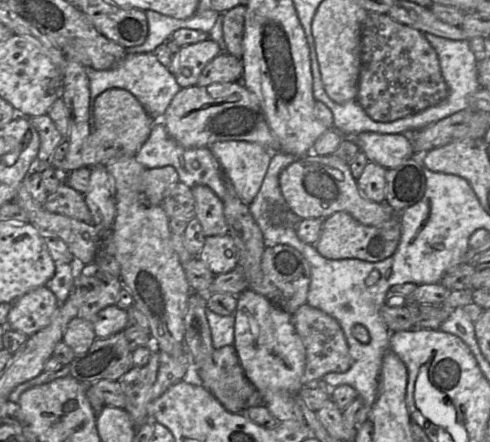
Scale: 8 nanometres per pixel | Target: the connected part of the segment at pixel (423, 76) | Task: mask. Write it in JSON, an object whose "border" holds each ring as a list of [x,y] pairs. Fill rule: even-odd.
{"border":[[[368,11],[361,25],[361,70],[358,81],[358,95],[357,95],[357,100],[364,109],[364,111],[367,113],[367,115],[374,121],[384,123],[392,122],[411,115],[415,115],[431,106],[437,105],[438,103],[445,100],[448,95],[449,88],[442,76],[438,55],[435,49],[425,38],[424,33],[421,32],[420,30],[416,30],[405,24],[399,23],[391,19],[387,14]]]}

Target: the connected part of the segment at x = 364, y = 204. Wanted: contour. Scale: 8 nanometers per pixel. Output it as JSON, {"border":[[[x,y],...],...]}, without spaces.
{"border":[[[308,154],[296,158],[279,175],[279,187],[287,207],[299,218],[326,219],[336,212],[346,212],[361,224],[378,226],[389,221],[396,212],[387,203],[376,203],[360,192],[349,165],[332,155]]]}

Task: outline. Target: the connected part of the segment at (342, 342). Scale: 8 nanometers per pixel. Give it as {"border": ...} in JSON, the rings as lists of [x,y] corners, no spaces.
{"border":[[[307,304],[301,306],[291,317],[306,351],[305,370],[302,376],[304,387],[314,381],[321,380],[326,374],[344,373],[350,369],[351,357],[347,340],[336,319]]]}

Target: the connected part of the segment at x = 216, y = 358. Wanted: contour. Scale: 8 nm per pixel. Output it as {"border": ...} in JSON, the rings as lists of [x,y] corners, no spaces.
{"border":[[[233,345],[215,349],[212,361],[191,372],[230,413],[244,413],[255,388],[247,380]]]}

